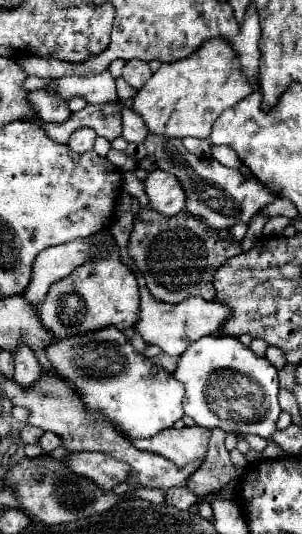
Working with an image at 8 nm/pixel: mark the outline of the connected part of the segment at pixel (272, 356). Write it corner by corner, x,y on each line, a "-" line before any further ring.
268,346
268,352
266,352
266,358
268,362
272,362
276,366
276,370
282,370
284,366
284,352
276,346

